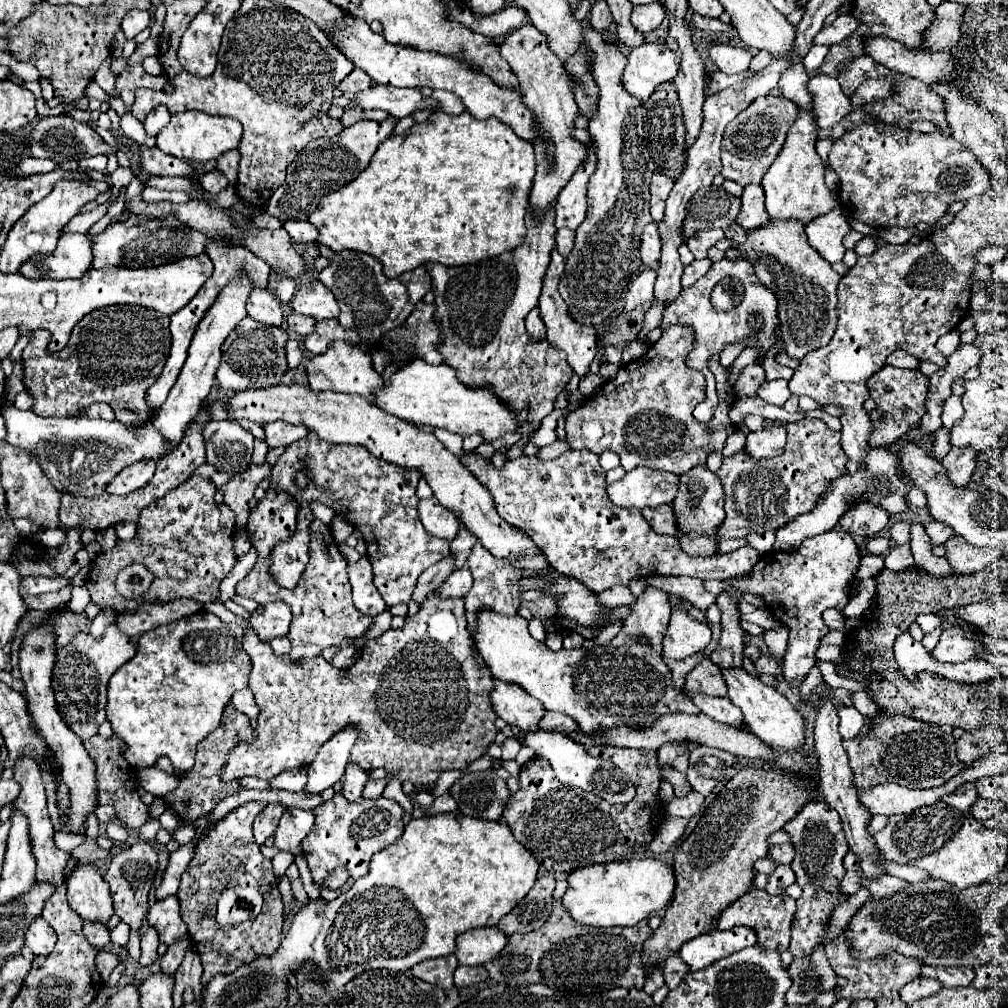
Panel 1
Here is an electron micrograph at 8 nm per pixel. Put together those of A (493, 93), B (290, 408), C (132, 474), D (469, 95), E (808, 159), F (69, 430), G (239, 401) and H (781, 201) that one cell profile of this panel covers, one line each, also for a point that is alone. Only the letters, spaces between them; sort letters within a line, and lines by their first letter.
A D
B G
C
E H
F

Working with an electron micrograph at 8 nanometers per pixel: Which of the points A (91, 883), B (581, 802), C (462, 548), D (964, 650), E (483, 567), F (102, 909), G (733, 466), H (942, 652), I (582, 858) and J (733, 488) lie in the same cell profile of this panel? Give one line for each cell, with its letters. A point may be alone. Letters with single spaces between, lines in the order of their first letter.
A F
B I
C
D H
E
G J

